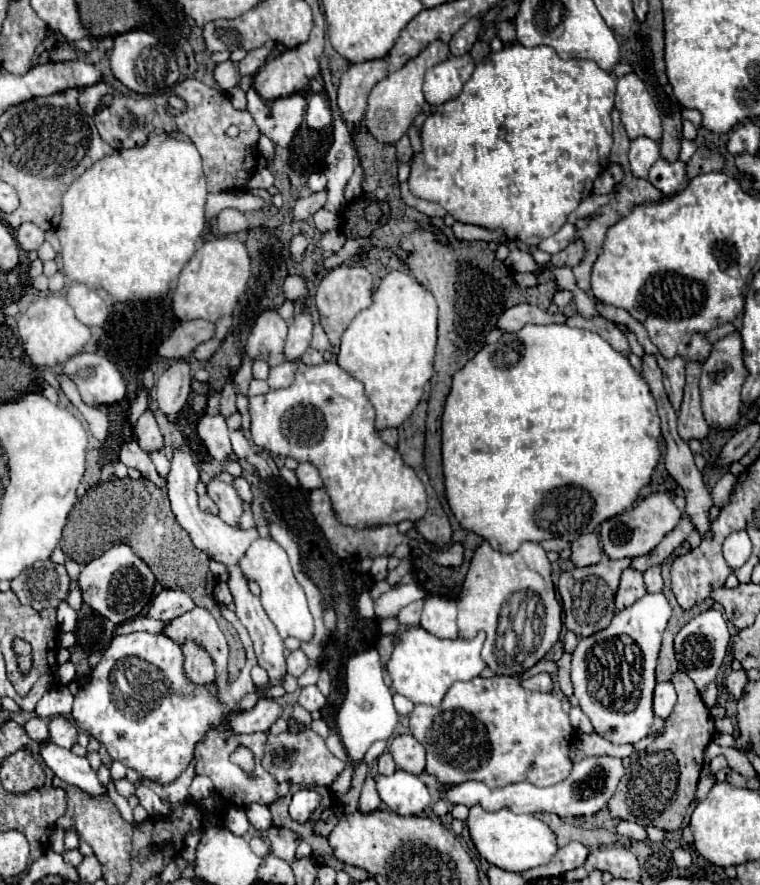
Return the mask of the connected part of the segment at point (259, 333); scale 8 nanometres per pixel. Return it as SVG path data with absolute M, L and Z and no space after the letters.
M264 311L258 317L258 321L248 337L246 355L252 361L264 359L270 367L286 363L288 361L284 355L286 333L288 333L286 321L276 311Z

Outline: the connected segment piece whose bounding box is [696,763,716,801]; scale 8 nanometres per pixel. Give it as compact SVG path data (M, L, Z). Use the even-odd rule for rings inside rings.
M706 763L706 765L704 765L704 771L702 771L702 775L700 775L700 783L698 783L698 791L696 791L696 801L702 801L704 795L708 795L708 791L712 789L714 783L716 783L716 781L712 779L710 765Z

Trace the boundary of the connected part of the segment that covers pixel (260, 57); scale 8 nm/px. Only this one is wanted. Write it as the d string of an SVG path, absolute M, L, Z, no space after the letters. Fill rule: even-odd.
M268 41L266 45L248 51L248 55L246 55L246 57L240 61L240 65L238 65L240 75L254 75L254 73L264 65L264 59L268 57L268 53L272 51L274 45L276 45L274 41Z

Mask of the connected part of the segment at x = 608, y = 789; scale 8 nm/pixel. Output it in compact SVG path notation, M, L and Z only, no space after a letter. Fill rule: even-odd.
M602 755L602 757L586 757L578 763L574 763L574 769L572 773L568 775L568 779L552 785L552 787L536 787L532 783L514 783L514 785L508 785L508 787L502 787L502 789L488 789L484 783L478 783L478 781L466 781L450 791L444 791L448 801L450 803L462 803L466 807L472 807L474 803L480 803L484 809L488 811L496 811L496 809L502 809L502 807L510 807L514 813L554 813L562 819L574 819L574 817L588 817L588 815L594 815L598 813L604 805L608 805L608 799L614 795L616 787L618 787L618 781L624 777L626 773L626 767L622 765L622 759L618 757L608 757L608 755ZM598 769L604 771L604 779L606 779L606 785L602 789L602 793L598 797L588 797L588 799L582 799L578 795L578 789L582 785L582 781L586 779L586 775L590 773L596 773Z

